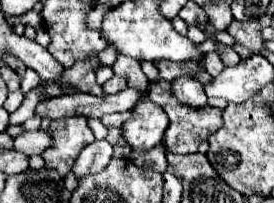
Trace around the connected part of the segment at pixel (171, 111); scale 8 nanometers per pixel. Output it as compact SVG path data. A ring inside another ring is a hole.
M204 57L196 59L196 63L168 63L168 59L160 59L160 63L156 63L158 67L158 83L150 85L150 91L148 91L148 97L160 105L168 119L170 119L170 125L166 129L166 143L168 143L168 149L174 151L174 153L196 153L198 151L198 145L202 141L206 141L210 137L210 133L216 133L220 127L222 127L222 111L216 109L216 107L200 107L200 109L194 109L194 107L188 107L186 103L180 103L172 91L170 91L170 85L172 81L176 81L176 77L182 77L182 75L188 75L188 71L204 71Z

